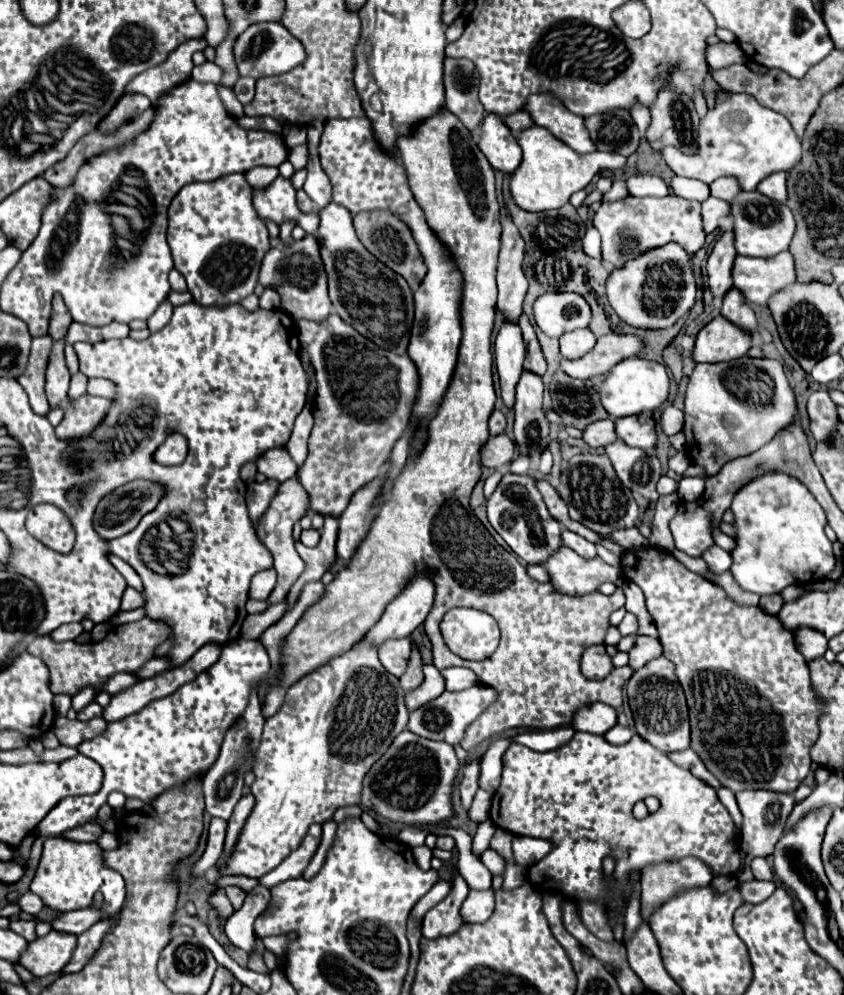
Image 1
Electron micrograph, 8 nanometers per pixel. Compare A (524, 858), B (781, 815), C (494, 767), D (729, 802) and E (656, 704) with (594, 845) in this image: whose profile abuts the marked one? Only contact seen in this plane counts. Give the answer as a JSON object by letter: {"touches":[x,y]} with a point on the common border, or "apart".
{"A":{"touches":[541,838]},"B":{"touches":[741,858]},"C":{"touches":[501,768]},"D":{"touches":[726,809]},"E":{"touches":[650,743]}}

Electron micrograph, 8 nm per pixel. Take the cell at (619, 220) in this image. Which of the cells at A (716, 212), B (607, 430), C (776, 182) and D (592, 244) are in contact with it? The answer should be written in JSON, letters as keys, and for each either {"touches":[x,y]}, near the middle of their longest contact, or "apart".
{"A":{"touches":[702,219]},"B":"apart","C":"apart","D":{"touches":[600,239]}}

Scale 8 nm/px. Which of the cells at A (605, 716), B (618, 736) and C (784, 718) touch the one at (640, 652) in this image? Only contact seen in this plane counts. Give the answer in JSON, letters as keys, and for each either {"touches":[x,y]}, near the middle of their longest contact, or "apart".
{"A":"apart","B":"apart","C":{"touches":[661,645]}}

